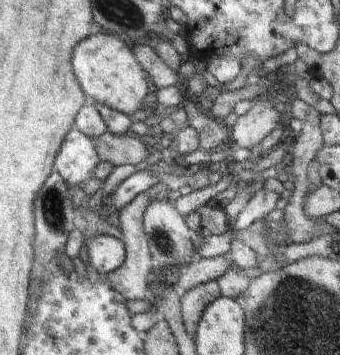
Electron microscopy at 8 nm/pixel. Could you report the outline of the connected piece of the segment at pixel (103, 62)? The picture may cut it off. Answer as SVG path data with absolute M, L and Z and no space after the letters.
M99 32L85 38L85 42L77 46L77 54L73 54L73 70L77 70L77 78L81 78L82 90L87 97L126 115L135 112L149 92L145 72L133 52L111 32Z

